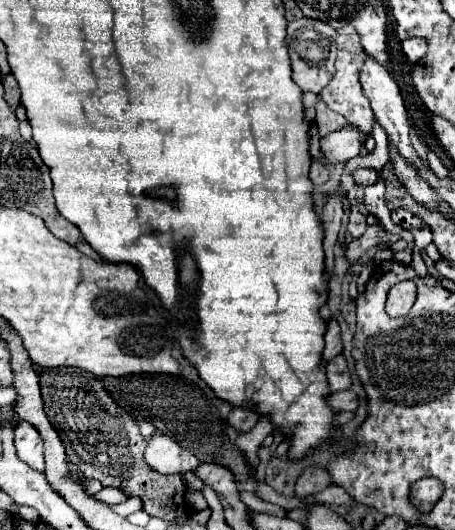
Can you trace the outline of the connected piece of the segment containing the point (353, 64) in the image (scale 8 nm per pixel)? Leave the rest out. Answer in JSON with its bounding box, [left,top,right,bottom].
[321,26,375,136]

